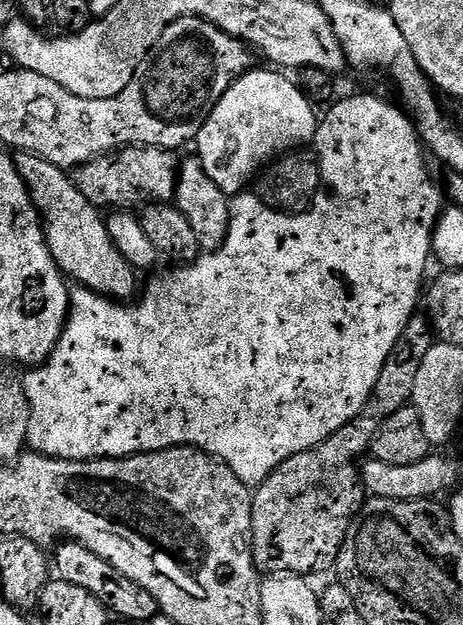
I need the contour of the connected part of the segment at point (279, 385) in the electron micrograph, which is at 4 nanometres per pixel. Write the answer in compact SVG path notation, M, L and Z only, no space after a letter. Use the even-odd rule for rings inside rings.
M349 96L346 100L340 100L338 99L326 111L330 111L326 116L322 115L320 117L317 125L317 136L322 144L321 152L319 151L319 159L321 162L321 182L323 187L317 193L317 197L314 198L313 207L309 211L296 214L277 212L273 208L268 208L260 196L246 190L240 196L232 197L229 206L229 233L220 248L206 251L204 254L198 256L196 260L186 263L184 266L174 267L177 268L174 272L165 272L162 276L155 277L146 288L144 285L143 291L136 302L111 300L108 296L101 296L98 292L92 292L89 288L82 286L74 287L70 291L69 318L65 321L65 328L61 331L61 337L55 346L55 350L49 355L49 359L44 364L36 365L32 370L26 371L29 373L24 373L23 376L25 393L31 406L31 422L29 423L29 439L27 444L32 451L40 452L47 456L54 456L56 460L120 460L123 456L138 456L140 452L158 452L159 450L167 450L168 448L198 448L207 454L211 454L215 459L222 460L227 466L231 466L231 470L235 470L239 482L246 484L250 490L256 490L279 465L287 462L287 458L291 458L303 450L311 450L315 446L319 446L324 440L328 440L330 436L335 435L340 428L351 423L369 405L371 394L379 382L379 374L383 374L383 362L387 362L387 358L391 354L395 342L399 342L399 334L403 334L407 322L418 311L417 299L420 296L422 299L423 285L426 283L425 267L428 266L429 260L431 264L431 257L433 256L433 227L437 225L437 220L441 216L443 207L443 201L441 201L441 196L443 200L443 188L442 185L440 188L433 181L433 176L429 173L429 164L425 161L425 156L427 157L426 149L421 143L421 138L417 134L412 119L400 107L397 107L397 109L393 105L388 104L387 101L380 100L377 96Z

